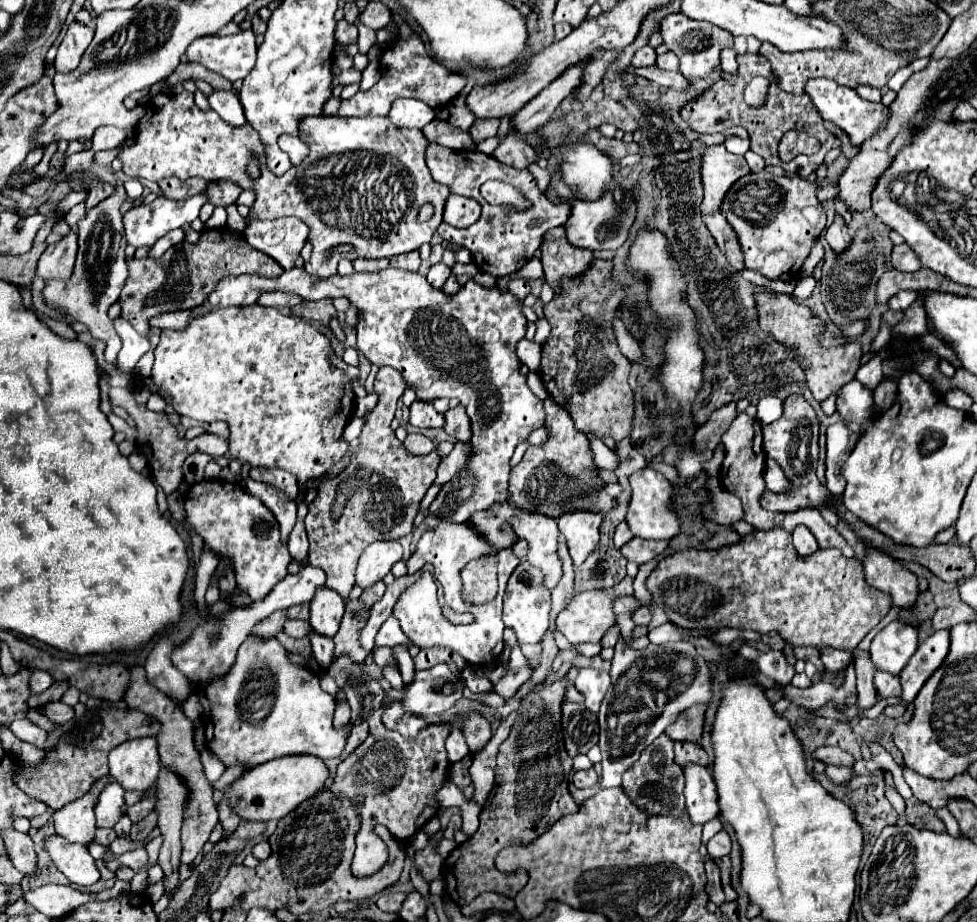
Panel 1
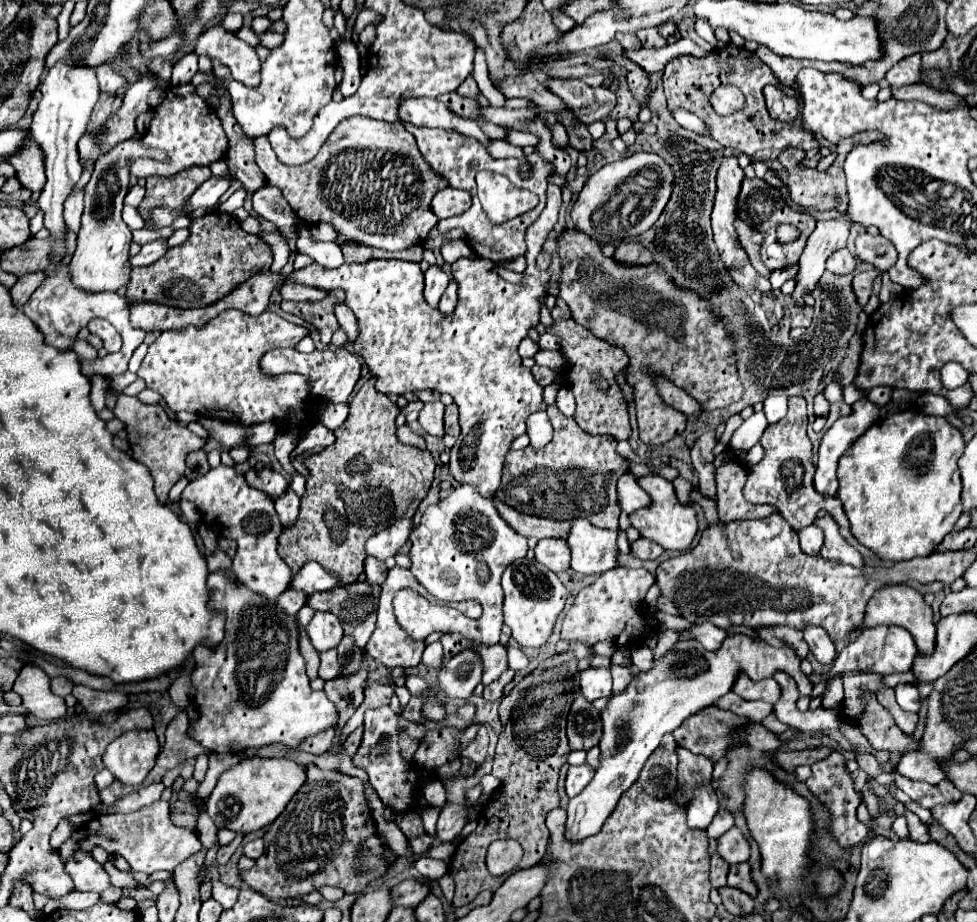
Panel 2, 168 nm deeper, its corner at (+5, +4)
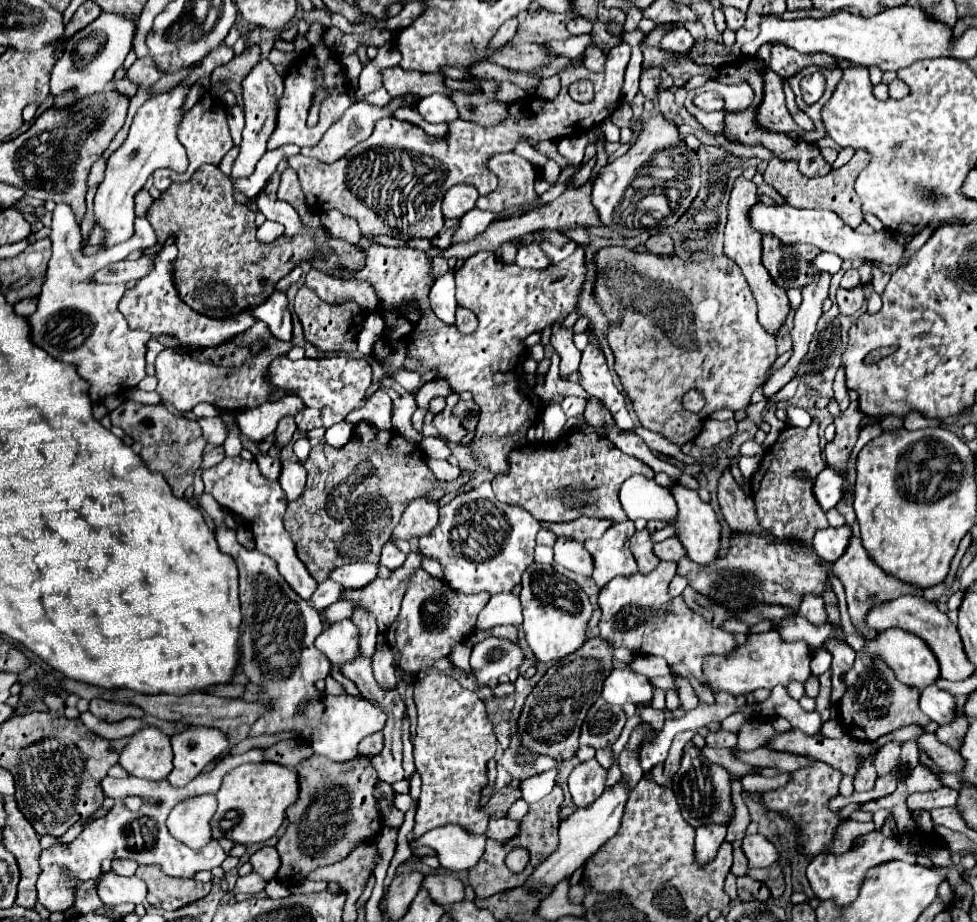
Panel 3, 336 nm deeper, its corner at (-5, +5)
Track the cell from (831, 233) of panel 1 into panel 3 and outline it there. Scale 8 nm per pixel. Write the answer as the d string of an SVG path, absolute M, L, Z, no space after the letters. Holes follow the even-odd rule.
M855 269L845 271L845 275L843 275L843 279L841 279L841 287L843 287L843 289L853 289L853 287L859 287L859 285L861 285L859 273L857 273Z

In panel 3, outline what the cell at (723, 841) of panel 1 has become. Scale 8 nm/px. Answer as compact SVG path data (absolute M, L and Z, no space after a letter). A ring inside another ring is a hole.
M759 833L743 839L743 851L749 859L749 867L769 867L781 857L777 847Z

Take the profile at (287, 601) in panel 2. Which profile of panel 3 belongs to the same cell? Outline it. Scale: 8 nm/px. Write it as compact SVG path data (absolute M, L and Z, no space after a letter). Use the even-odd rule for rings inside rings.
M327 579L325 583L321 583L315 591L315 597L311 597L311 605L317 607L319 611L329 607L331 603L337 603L343 599L343 593L345 593L345 587L333 579Z

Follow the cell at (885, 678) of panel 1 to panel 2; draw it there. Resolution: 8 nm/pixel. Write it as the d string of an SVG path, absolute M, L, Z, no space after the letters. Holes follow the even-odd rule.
M897 684L895 686L895 696L897 696L897 704L903 708L903 710L909 710L909 712L917 712L919 710L919 692L915 686L911 684Z

